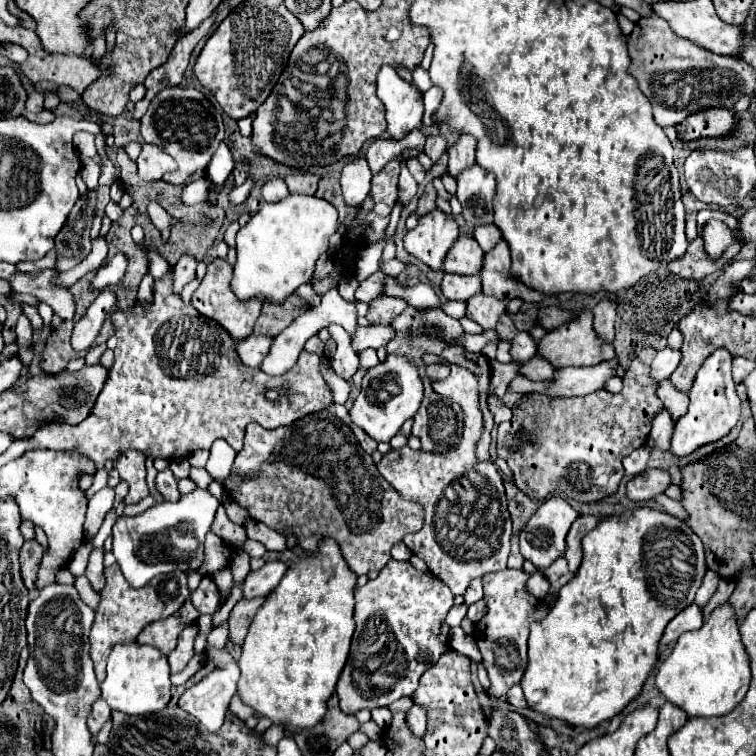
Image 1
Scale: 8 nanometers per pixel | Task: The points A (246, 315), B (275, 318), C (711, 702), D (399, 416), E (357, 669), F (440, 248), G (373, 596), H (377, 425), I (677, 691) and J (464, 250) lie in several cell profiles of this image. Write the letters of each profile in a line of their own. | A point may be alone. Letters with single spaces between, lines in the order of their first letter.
A
B
C I
D H
E G
F
J

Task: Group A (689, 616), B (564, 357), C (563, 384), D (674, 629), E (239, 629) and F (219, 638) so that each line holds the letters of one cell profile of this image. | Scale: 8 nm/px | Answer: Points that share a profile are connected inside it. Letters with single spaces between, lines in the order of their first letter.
A D
B
C
E
F

